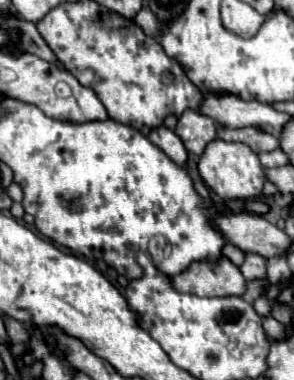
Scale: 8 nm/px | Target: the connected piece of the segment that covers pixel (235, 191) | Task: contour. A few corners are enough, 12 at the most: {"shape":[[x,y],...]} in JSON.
{"shape":[[214,139],[198,161],[222,199],[262,195],[266,171],[244,143]]}

